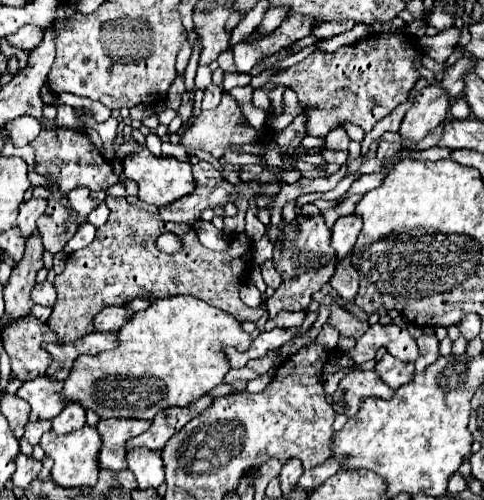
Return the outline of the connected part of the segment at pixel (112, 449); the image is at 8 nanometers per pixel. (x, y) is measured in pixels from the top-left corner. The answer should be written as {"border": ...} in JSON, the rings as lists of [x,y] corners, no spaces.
{"border":[[[101,419],[97,431],[103,439],[103,445],[97,453],[99,469],[123,471],[125,463],[125,441],[141,435],[149,429],[149,421],[141,419]]]}

